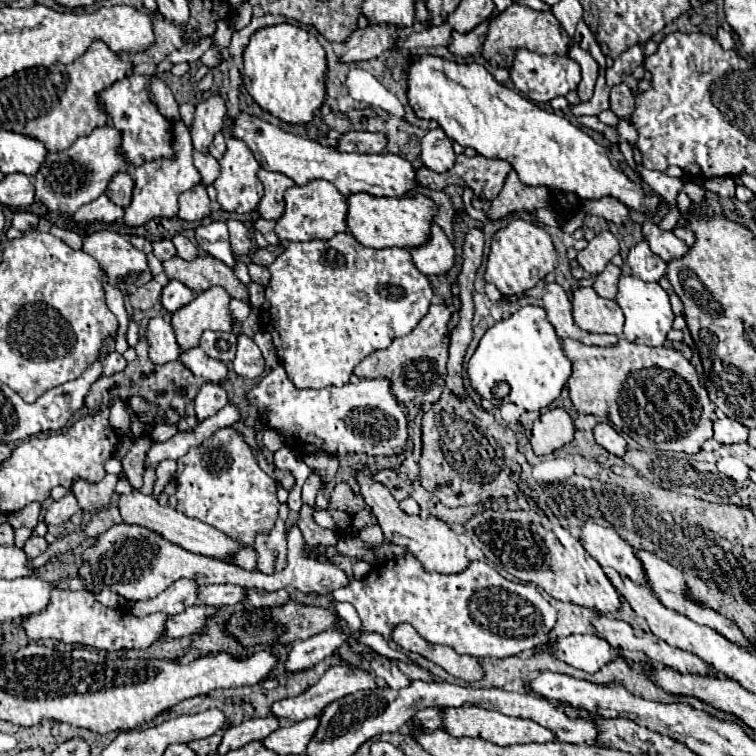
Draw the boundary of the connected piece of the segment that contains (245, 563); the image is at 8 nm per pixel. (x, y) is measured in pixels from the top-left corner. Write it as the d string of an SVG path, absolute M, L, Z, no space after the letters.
M243 548L235 558L231 558L229 562L235 562L235 564L239 564L241 568L245 568L245 570L251 570L251 564L257 564L257 552L253 550L253 548Z

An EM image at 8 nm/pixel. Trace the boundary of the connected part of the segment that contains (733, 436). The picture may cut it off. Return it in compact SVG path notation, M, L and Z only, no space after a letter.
M727 416L715 420L713 430L715 430L713 438L721 444L741 444L741 442L747 442L749 438L749 430L737 420L731 420Z

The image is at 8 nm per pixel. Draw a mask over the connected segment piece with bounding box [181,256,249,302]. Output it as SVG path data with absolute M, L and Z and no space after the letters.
M199 256L191 262L181 260L181 282L193 292L205 292L211 286L221 286L231 298L243 302L249 300L247 286L233 274L231 268L225 268L225 264L213 256Z

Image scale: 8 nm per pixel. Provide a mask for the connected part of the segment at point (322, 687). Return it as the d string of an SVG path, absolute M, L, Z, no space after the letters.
M339 664L339 666L331 666L315 686L311 686L305 694L301 696L295 696L295 698L285 698L285 700L279 700L271 706L271 712L273 716L277 718L291 718L291 720L305 720L305 718L313 718L313 716L321 716L321 712L333 702L333 700L339 700L347 694L353 694L353 692L359 692L359 690L373 690L373 688L379 688L377 684L377 678L363 670L363 668L357 668L357 666L349 666L349 664Z

